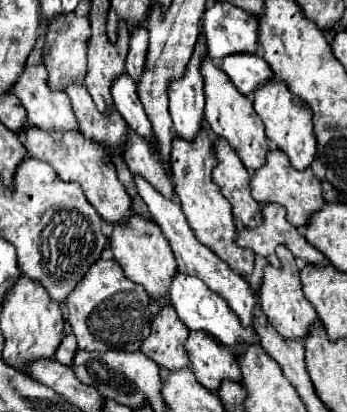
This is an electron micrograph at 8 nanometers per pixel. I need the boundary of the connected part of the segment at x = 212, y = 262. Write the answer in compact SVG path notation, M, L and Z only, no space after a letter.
M135 175L135 183L137 183L137 191L139 195L145 199L151 215L155 217L155 223L161 227L163 235L167 237L175 257L177 257L177 263L179 263L179 273L185 273L185 275L195 275L199 277L201 281L207 283L207 287L215 293L219 293L221 297L227 299L229 307L239 315L241 323L251 327L251 319L253 319L253 307L257 303L255 299L255 291L251 289L251 285L245 281L245 277L237 275L233 269L229 269L229 265L225 265L223 259L219 259L209 247L205 247L201 241L197 241L197 237L193 235L183 211L181 211L181 205L175 203L175 201L169 201L165 199L161 193L157 193L149 183L145 183L145 179L141 179L139 175Z

